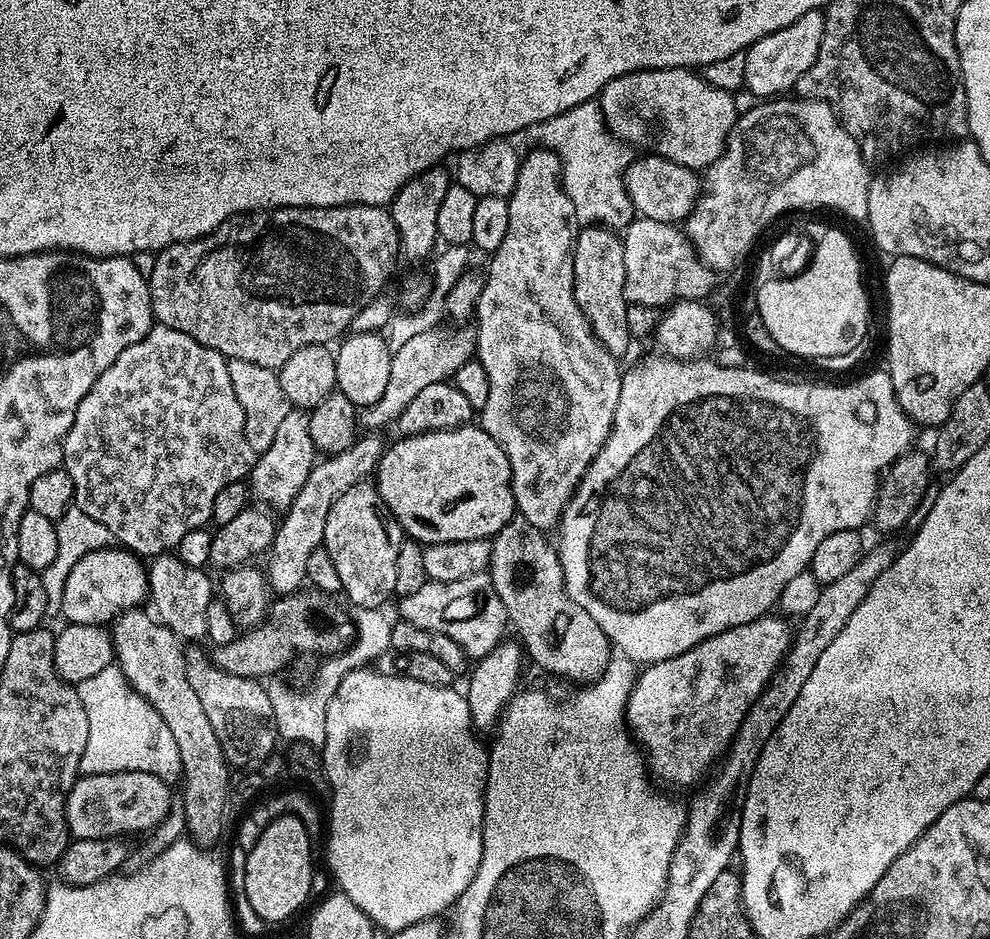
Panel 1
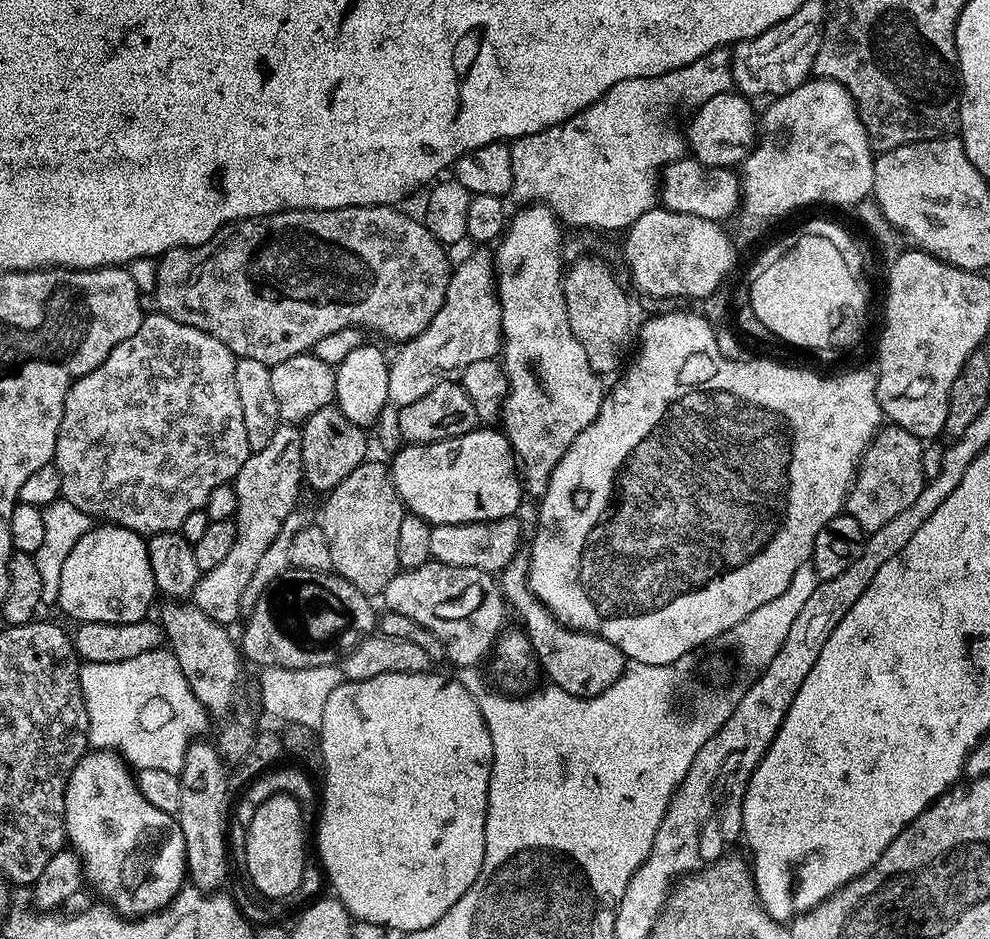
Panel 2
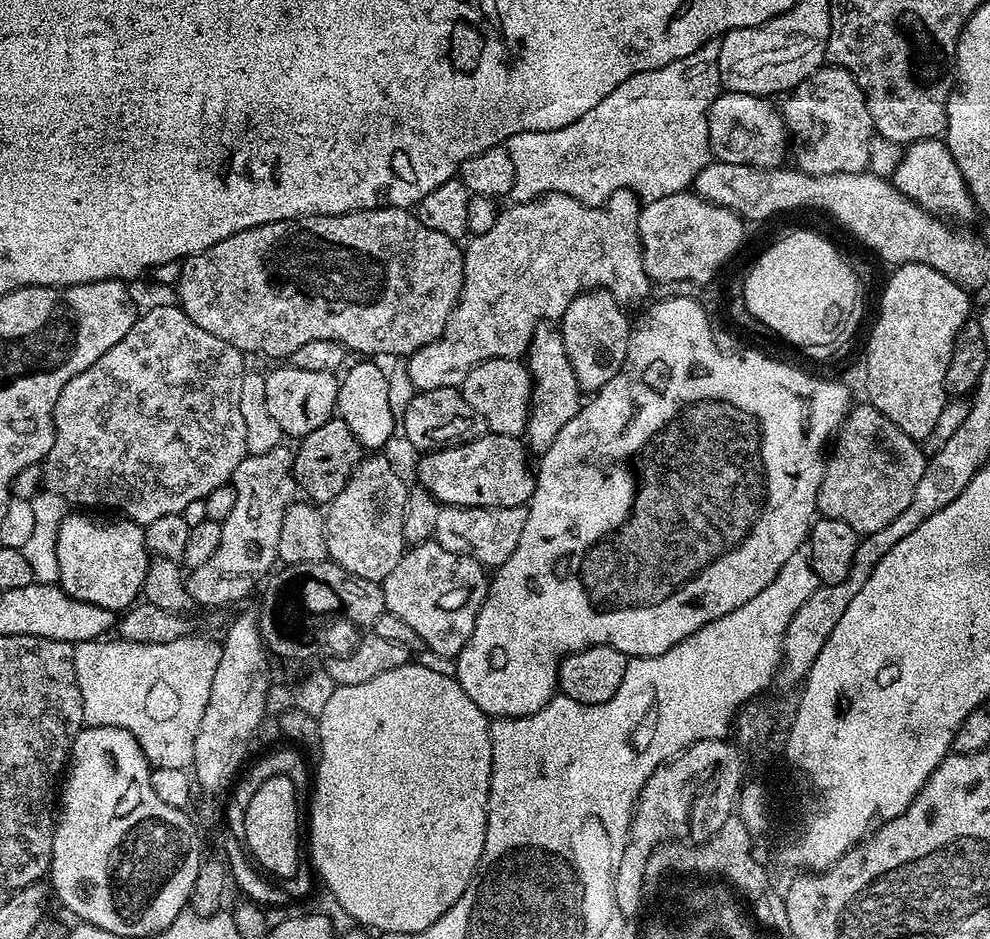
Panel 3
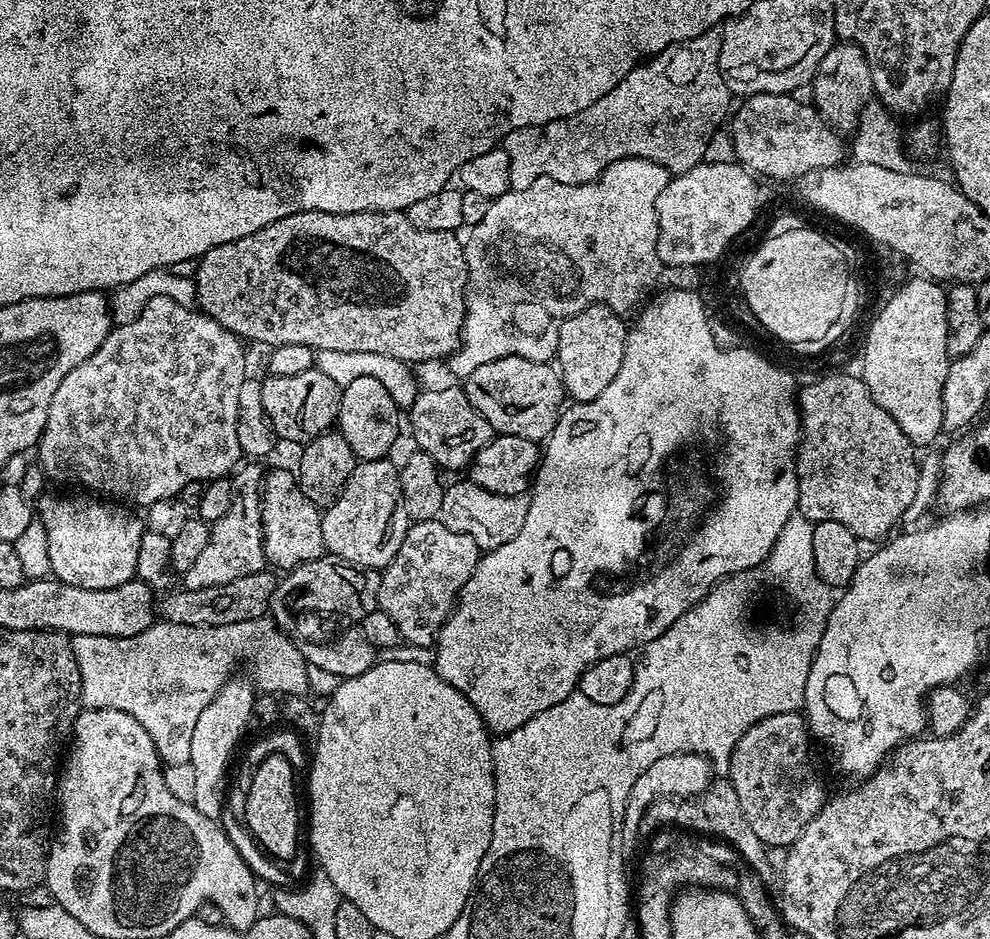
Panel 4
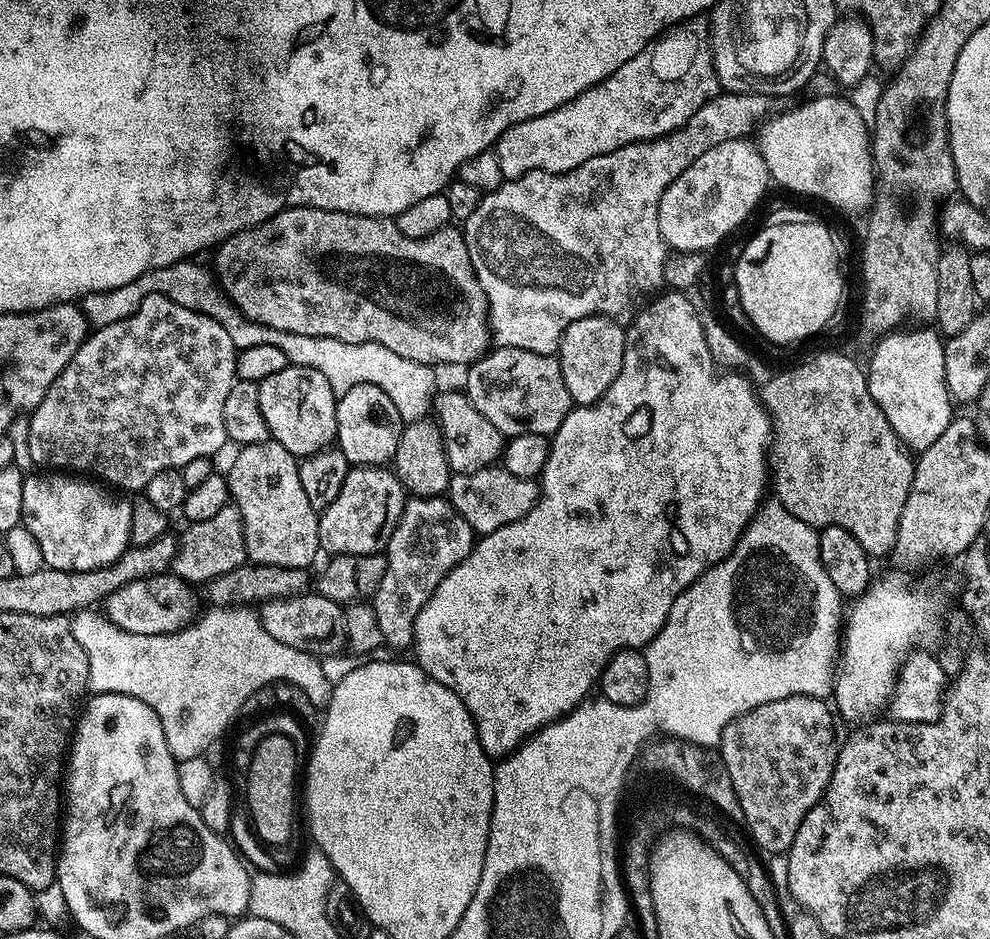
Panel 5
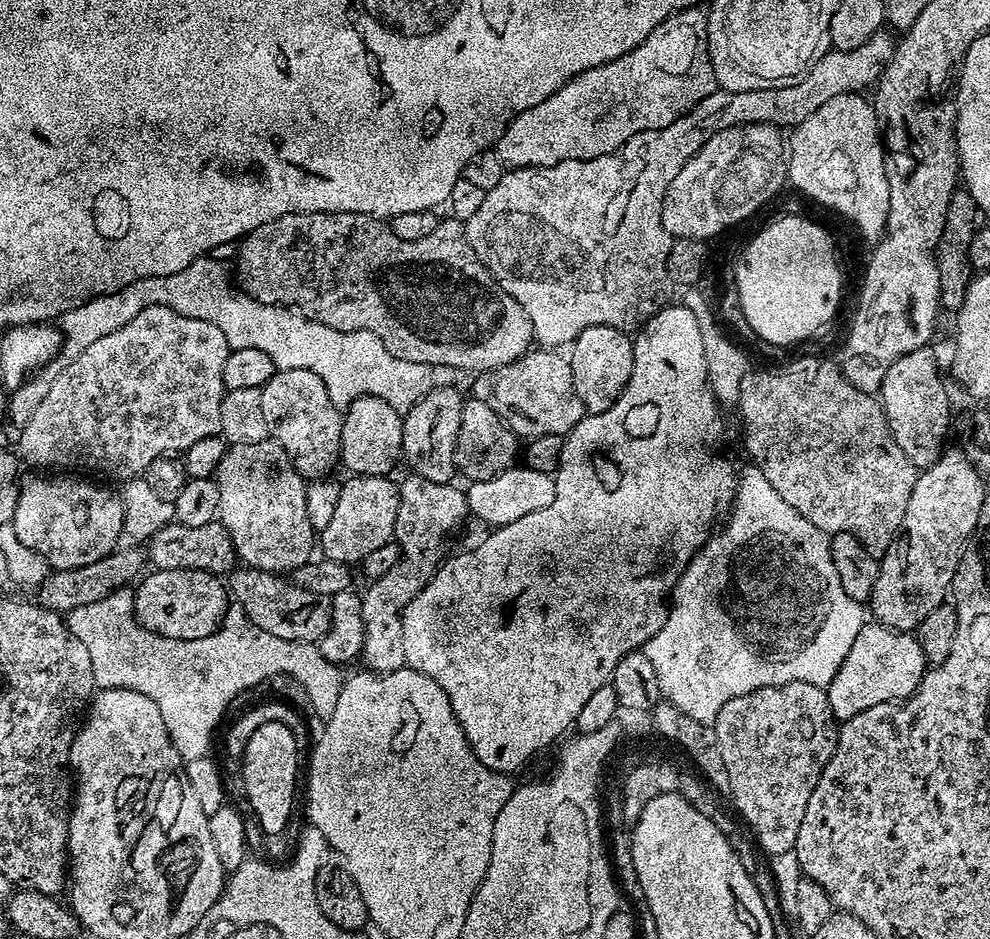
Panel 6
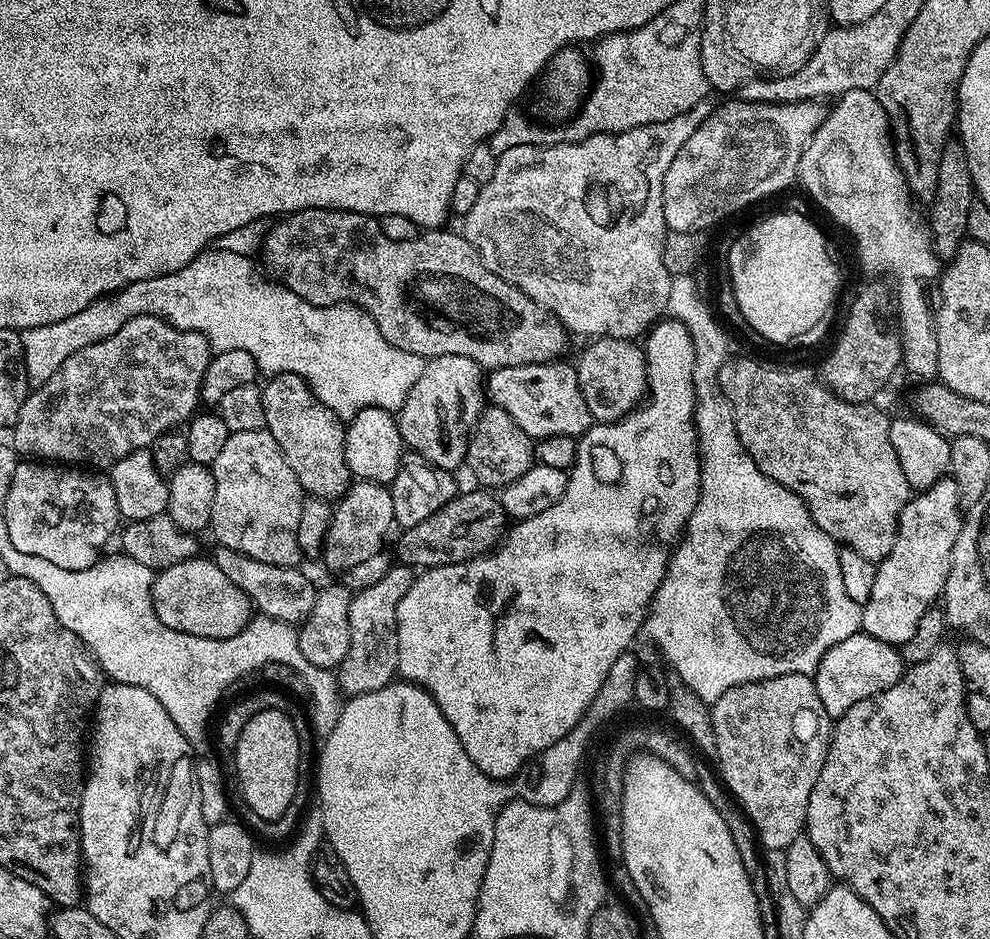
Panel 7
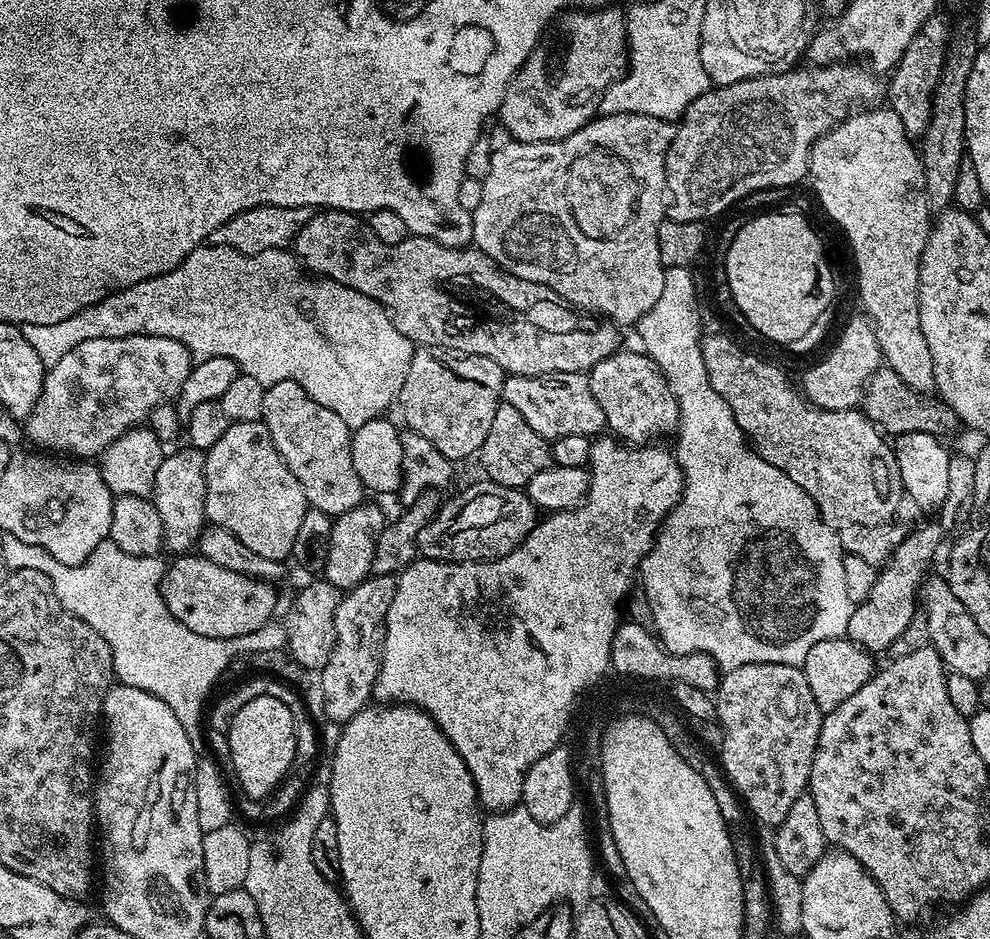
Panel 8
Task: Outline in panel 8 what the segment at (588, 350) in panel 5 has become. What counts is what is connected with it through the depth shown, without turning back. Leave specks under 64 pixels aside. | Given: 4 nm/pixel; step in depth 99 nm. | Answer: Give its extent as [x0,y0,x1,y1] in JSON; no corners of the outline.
[587,350,680,446]

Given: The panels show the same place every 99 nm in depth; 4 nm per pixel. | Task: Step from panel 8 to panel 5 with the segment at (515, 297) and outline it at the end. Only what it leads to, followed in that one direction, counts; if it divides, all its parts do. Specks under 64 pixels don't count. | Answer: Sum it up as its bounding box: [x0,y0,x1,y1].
[214,208,490,366]

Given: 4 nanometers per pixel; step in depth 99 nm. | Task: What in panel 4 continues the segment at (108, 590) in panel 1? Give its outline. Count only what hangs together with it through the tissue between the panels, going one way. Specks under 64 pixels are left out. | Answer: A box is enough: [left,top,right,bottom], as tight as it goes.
[38,494,146,590]

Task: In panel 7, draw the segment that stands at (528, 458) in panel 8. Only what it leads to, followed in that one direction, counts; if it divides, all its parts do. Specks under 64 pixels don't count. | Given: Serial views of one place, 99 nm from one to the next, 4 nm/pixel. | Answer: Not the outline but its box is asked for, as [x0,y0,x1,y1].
[466,405,535,490]

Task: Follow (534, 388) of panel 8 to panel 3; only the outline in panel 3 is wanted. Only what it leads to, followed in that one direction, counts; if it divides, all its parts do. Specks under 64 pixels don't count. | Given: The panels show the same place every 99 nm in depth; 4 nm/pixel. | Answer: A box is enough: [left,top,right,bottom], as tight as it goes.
[462,356,532,437]

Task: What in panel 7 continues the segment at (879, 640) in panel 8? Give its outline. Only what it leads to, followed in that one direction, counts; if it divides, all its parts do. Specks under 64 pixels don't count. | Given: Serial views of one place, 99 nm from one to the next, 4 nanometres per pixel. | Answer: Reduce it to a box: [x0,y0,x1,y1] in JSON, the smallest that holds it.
[860,478,962,646]

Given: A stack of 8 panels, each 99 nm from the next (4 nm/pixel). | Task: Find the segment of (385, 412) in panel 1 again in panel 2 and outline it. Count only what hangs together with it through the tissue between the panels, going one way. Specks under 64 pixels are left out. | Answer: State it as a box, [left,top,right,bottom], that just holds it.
[388,250,502,409]

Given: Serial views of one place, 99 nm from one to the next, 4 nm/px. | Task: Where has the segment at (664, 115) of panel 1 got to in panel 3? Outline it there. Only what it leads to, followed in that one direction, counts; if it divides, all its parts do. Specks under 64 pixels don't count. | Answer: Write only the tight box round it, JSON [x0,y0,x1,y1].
[708,91,790,168]

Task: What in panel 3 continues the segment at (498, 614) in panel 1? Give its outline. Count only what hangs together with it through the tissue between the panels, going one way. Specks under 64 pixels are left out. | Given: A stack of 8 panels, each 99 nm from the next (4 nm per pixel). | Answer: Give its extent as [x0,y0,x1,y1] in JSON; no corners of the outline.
[383,539,489,658]

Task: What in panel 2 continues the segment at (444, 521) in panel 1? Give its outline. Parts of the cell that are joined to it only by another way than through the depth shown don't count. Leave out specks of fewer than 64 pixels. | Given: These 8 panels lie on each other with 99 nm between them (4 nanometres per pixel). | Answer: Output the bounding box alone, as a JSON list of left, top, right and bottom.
[390,426,526,525]

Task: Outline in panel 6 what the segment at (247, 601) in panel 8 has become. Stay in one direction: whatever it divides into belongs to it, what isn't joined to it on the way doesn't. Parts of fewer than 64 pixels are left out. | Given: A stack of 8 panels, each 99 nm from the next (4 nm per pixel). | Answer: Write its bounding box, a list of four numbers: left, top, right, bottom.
[134,568,230,640]

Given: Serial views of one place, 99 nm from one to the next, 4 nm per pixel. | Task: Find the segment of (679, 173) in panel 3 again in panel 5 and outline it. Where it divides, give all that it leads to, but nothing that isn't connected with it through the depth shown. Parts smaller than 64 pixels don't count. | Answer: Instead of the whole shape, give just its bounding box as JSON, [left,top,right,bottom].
[494,16,721,180]

